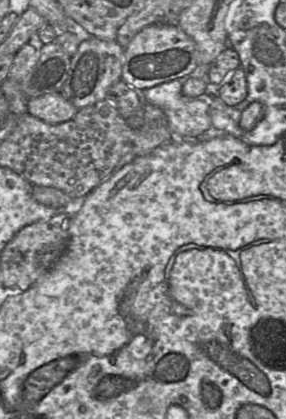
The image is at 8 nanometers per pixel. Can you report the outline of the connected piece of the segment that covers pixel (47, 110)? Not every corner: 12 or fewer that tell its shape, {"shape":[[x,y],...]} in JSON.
{"shape":[[59,91],[32,98],[28,114],[50,124],[77,111]]}

